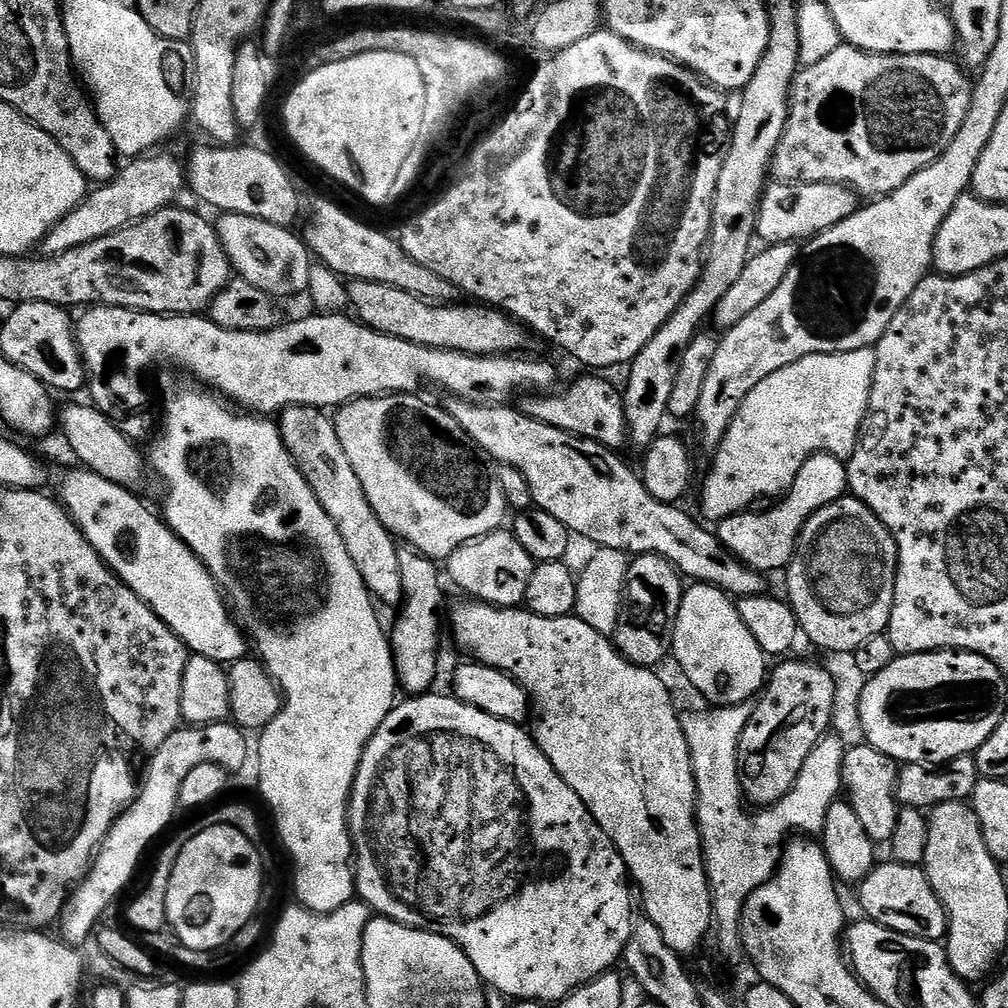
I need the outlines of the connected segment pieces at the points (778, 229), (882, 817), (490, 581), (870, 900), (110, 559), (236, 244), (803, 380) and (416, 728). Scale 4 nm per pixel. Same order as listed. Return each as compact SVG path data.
M772 182L764 189L760 197L760 209L756 212L756 236L764 239L765 245L791 244L793 242L807 242L819 232L830 230L830 226L838 226L850 214L854 214L858 207L857 193L847 184L786 184Z
M859 742L847 749L842 762L842 792L848 804L858 814L862 827L866 829L866 834L870 834L872 843L877 846L887 845L894 834L894 826L898 826L898 814L900 808L896 798L896 774L898 771L897 761L891 760L882 750L874 750L867 742Z
M497 530L454 550L446 567L447 579L449 576L462 591L469 592L473 601L493 604L496 608L519 608L526 598L526 585L530 582L534 561L522 550L522 542L518 542L512 531Z
M895 862L877 863L865 880L859 881L860 908L865 917L898 934L923 940L943 941L948 935L948 912L930 886L923 867Z
M76 466L73 472L64 476L60 484L58 499L64 509L70 514L70 518L82 530L84 537L90 542L90 546L100 556L105 565L112 567L112 572L119 583L126 585L142 602L146 602L178 634L178 638L189 653L210 658L214 662L225 666L231 666L235 660L245 659L249 651L249 643L242 633L240 626L232 618L232 613L220 591L215 577L208 572L204 561L200 560L183 542L172 532L172 529L164 523L159 515L156 516L136 497L137 493L131 488L124 488L120 484L110 482L102 478L97 472L83 466Z
M225 212L219 219L215 230L228 255L231 271L239 279L250 282L250 286L258 286L258 290L273 298L307 293L314 260L308 245L297 233L295 236L292 228L233 212Z
M872 348L807 356L770 374L770 378L762 378L762 382L758 382L740 403L738 414L730 422L730 430L726 430L726 438L711 457L712 469L700 492L699 515L705 521L719 522L751 509L756 496L779 497L792 487L794 478L798 478L798 470L802 470L802 462L815 452L825 452L847 462L854 454L860 427L868 413L875 357Z
M436 695L413 696L405 699L405 704L403 702L397 703L393 707L391 714L382 722L382 726L378 726L374 738L366 746L366 750L362 754L362 762L358 766L358 774L354 778L352 796L348 800L348 833L352 836L356 896L363 903L367 904L376 916L385 916L399 924L405 924L411 928L421 928L434 934L442 934L446 938L453 940L464 951L466 958L470 958L470 962L474 962L474 970L478 970L481 980L484 981L489 989L497 988L502 995L513 996L513 1001L516 1002L522 1000L562 1001L575 988L581 988L582 985L589 984L591 980L598 978L603 972L615 969L617 967L616 963L618 965L621 963L624 947L627 946L628 939L632 936L632 925L634 923L634 917L632 917L632 896L628 893L628 884L630 888L628 867L624 865L624 860L620 856L619 850L614 846L614 842L610 842L610 838L604 833L602 826L598 826L598 822L594 822L594 818L590 814L590 810L586 810L582 798L578 798L578 794L574 794L574 790L570 790L570 786L566 786L566 782L558 774L558 770L554 770L550 758L546 758L546 754L542 754L542 750L536 745L535 739L521 725L494 718L490 714L486 714L482 710L478 710L474 706L456 699L455 695Z

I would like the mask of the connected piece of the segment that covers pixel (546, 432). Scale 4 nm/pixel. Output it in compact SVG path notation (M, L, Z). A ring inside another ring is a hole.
M449 399L446 410L466 430L468 437L484 451L497 465L509 464L514 470L522 470L522 478L530 482L532 503L546 514L558 518L573 537L581 536L584 540L596 544L597 549L609 548L627 552L633 557L654 554L666 558L680 573L681 577L701 584L712 584L732 598L758 596L765 591L765 577L752 568L747 568L736 556L731 556L720 542L715 531L707 532L695 515L683 512L676 504L658 502L646 490L643 479L636 476L619 460L613 449L602 446L593 440L581 436L571 436L568 432L558 430L554 424L539 424L522 410L516 412L512 406L495 404L467 404L465 400Z

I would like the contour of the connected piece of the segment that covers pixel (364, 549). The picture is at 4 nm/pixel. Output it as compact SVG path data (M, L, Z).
M285 408L279 413L278 427L290 458L294 458L310 490L314 490L322 510L326 510L334 526L338 526L338 534L342 534L346 551L350 558L354 558L354 566L358 566L358 574L362 574L362 582L368 591L381 605L399 605L404 591L398 574L397 541L388 533L386 526L378 522L370 502L366 502L366 492L350 467L342 442L338 442L333 417L319 408Z

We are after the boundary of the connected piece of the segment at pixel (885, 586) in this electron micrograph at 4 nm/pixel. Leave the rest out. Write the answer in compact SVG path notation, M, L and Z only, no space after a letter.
M846 494L842 499L830 502L830 506L822 506L822 510L809 518L798 538L796 553L788 563L786 575L786 599L798 618L801 633L809 636L818 647L828 652L851 654L866 642L866 638L887 633L894 606L896 543L880 519L855 496Z

